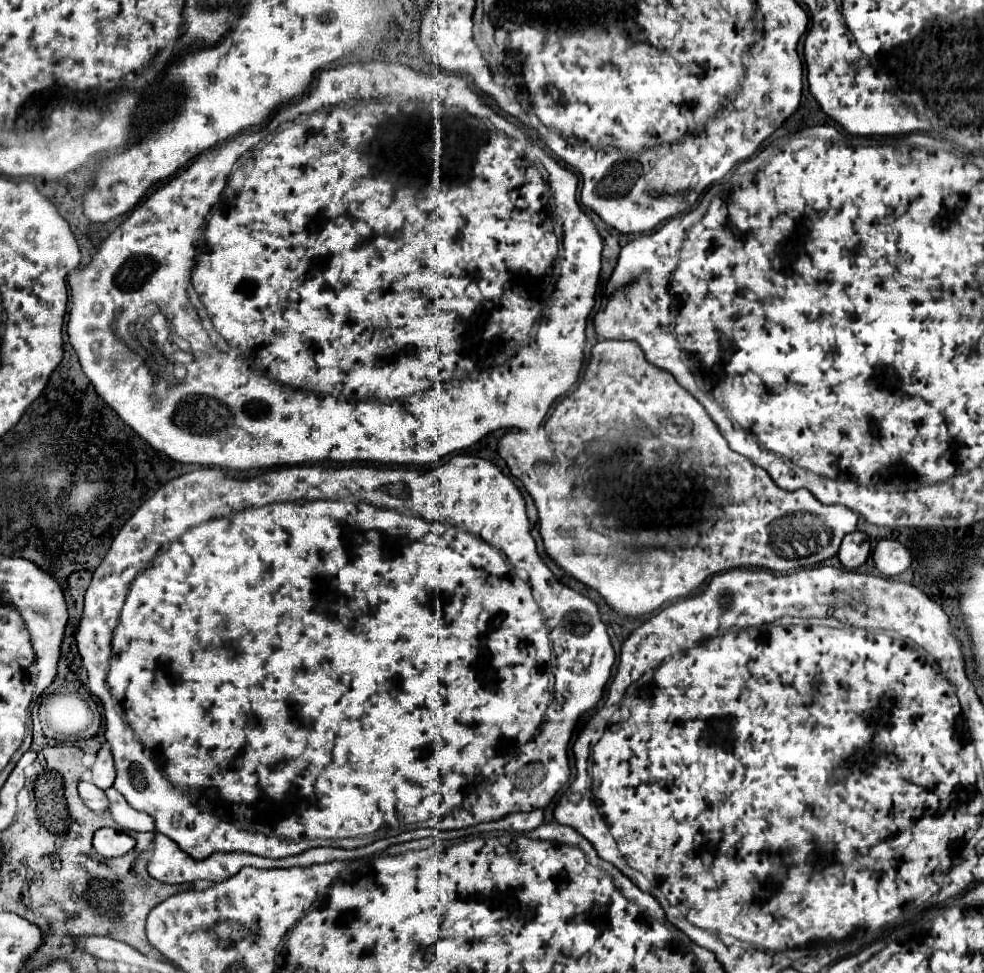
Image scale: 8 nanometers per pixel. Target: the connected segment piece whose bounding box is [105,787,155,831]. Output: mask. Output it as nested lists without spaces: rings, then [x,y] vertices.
[[[109,787],[105,791],[107,799],[109,799],[109,813],[113,815],[113,819],[119,823],[119,827],[123,831],[155,831],[155,821],[151,815],[141,813],[137,809],[133,809],[117,789]]]

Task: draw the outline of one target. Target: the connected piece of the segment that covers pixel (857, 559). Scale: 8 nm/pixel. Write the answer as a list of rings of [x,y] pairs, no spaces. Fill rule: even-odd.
[[[853,531],[843,537],[843,543],[839,547],[837,557],[841,559],[845,569],[857,569],[867,561],[869,551],[871,551],[869,537],[861,531]]]

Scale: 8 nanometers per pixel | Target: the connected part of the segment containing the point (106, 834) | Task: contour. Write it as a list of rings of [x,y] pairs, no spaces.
[[[103,827],[93,837],[93,847],[101,857],[121,857],[135,849],[135,839],[127,833],[119,833],[115,829]]]

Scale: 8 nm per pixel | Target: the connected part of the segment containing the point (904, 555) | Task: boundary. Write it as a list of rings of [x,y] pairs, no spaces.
[[[883,539],[873,547],[873,561],[883,575],[895,577],[911,565],[911,553],[899,541]]]

